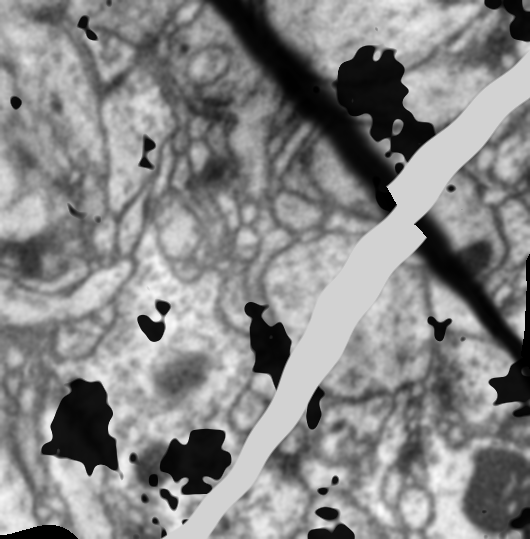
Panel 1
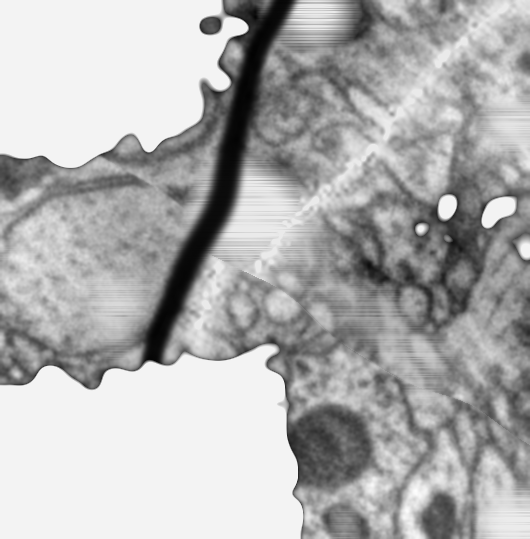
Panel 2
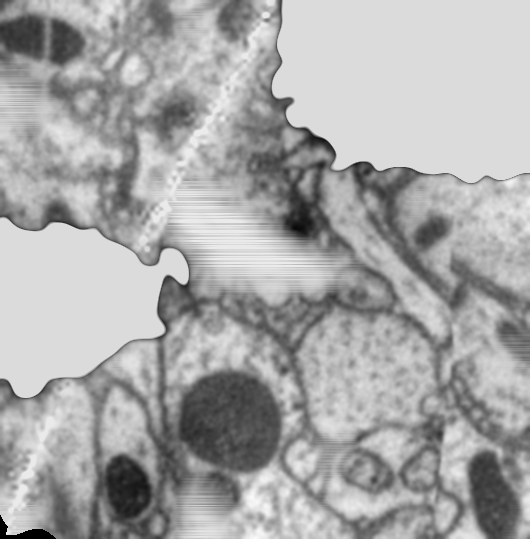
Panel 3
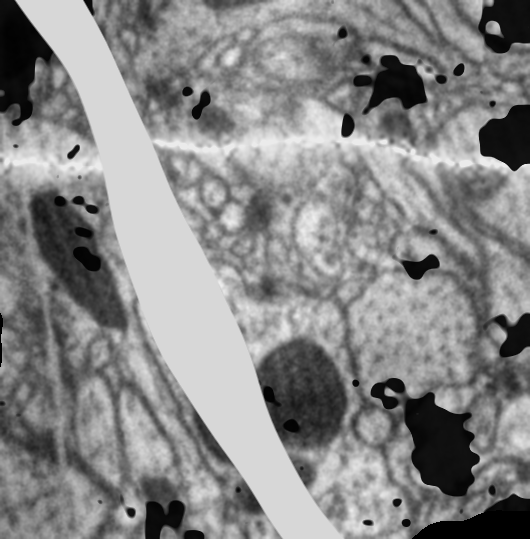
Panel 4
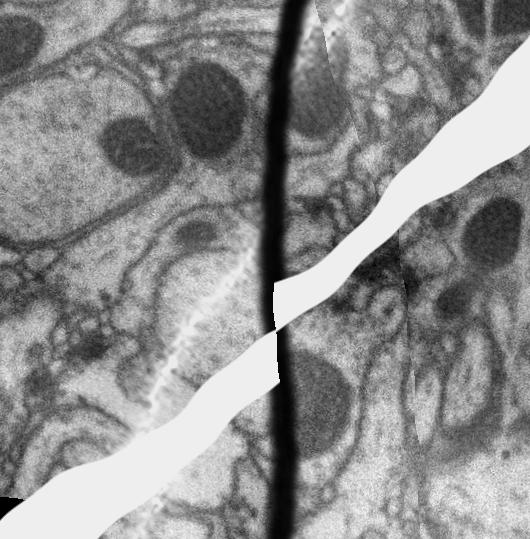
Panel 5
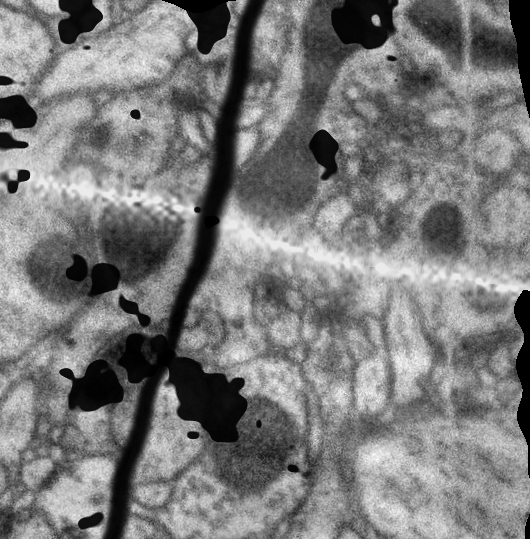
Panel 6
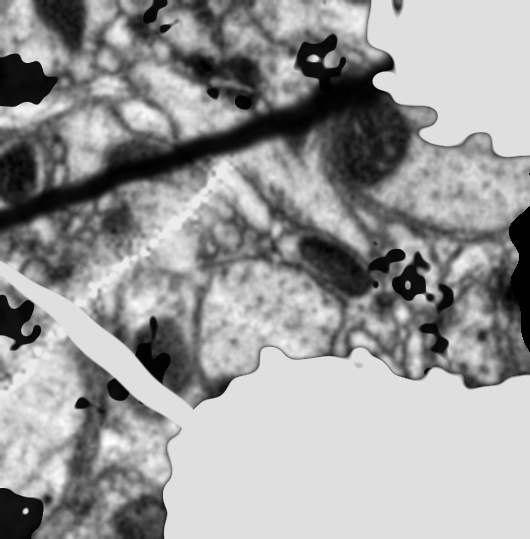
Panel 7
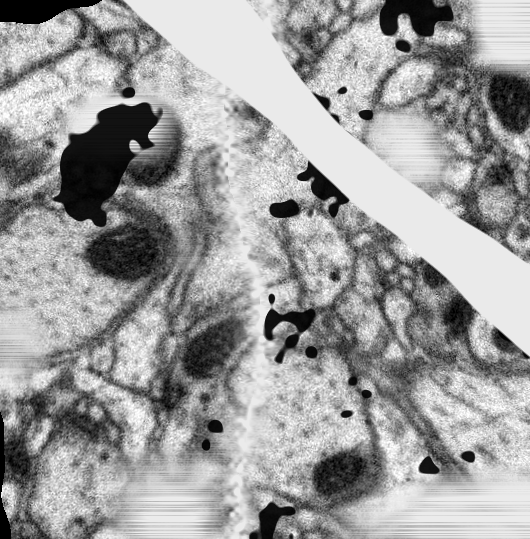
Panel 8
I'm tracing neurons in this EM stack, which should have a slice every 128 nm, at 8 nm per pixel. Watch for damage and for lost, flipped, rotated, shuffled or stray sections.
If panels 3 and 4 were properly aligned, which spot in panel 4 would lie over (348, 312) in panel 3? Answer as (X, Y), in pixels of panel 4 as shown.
(401, 274)

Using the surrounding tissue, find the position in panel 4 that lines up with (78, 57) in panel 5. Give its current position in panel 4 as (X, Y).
(506, 92)

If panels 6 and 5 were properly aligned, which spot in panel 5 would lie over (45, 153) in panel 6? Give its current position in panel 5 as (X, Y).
(90, 18)

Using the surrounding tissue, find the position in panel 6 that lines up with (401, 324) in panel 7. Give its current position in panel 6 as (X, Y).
(55, 444)

